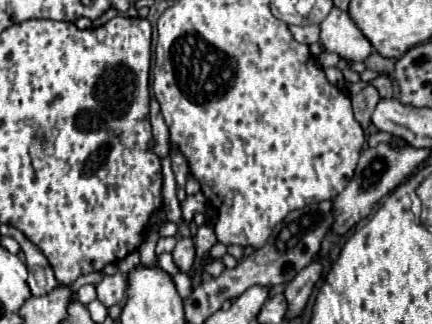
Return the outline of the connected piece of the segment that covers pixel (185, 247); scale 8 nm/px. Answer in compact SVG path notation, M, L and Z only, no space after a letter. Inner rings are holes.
M180 238L176 248L172 250L174 262L182 272L190 272L194 260L196 260L196 250L194 250L194 240L192 238Z

